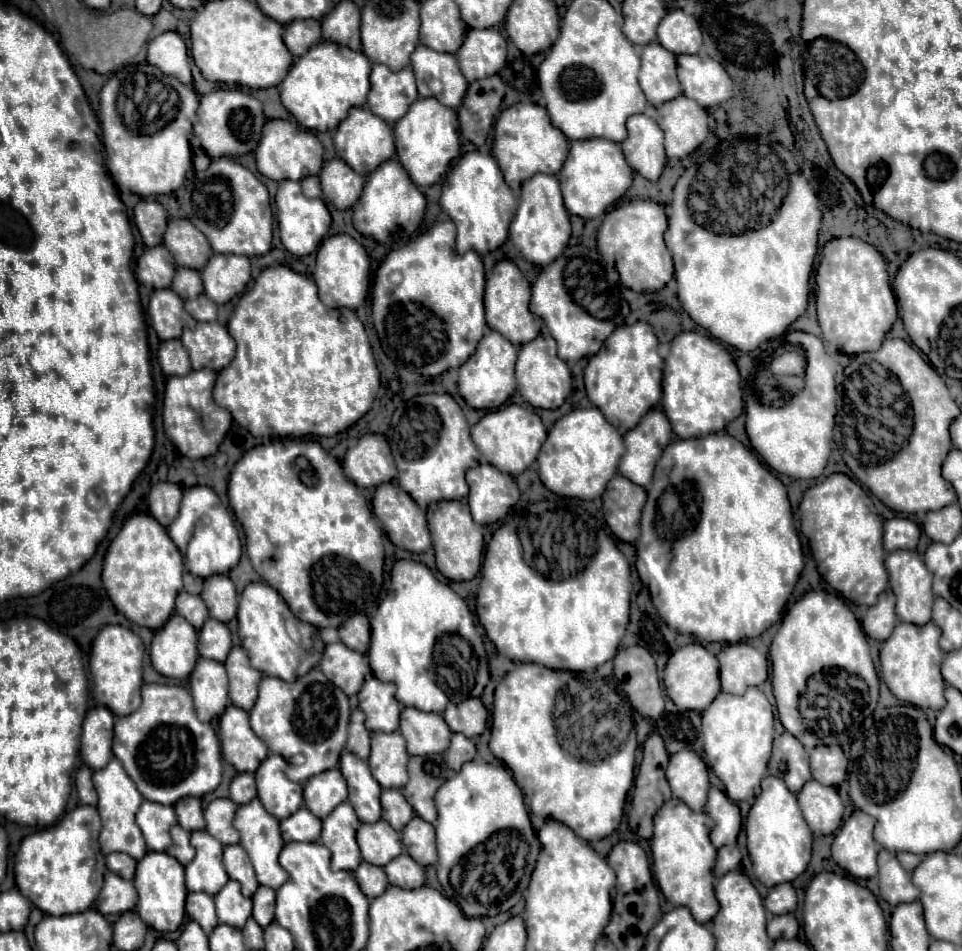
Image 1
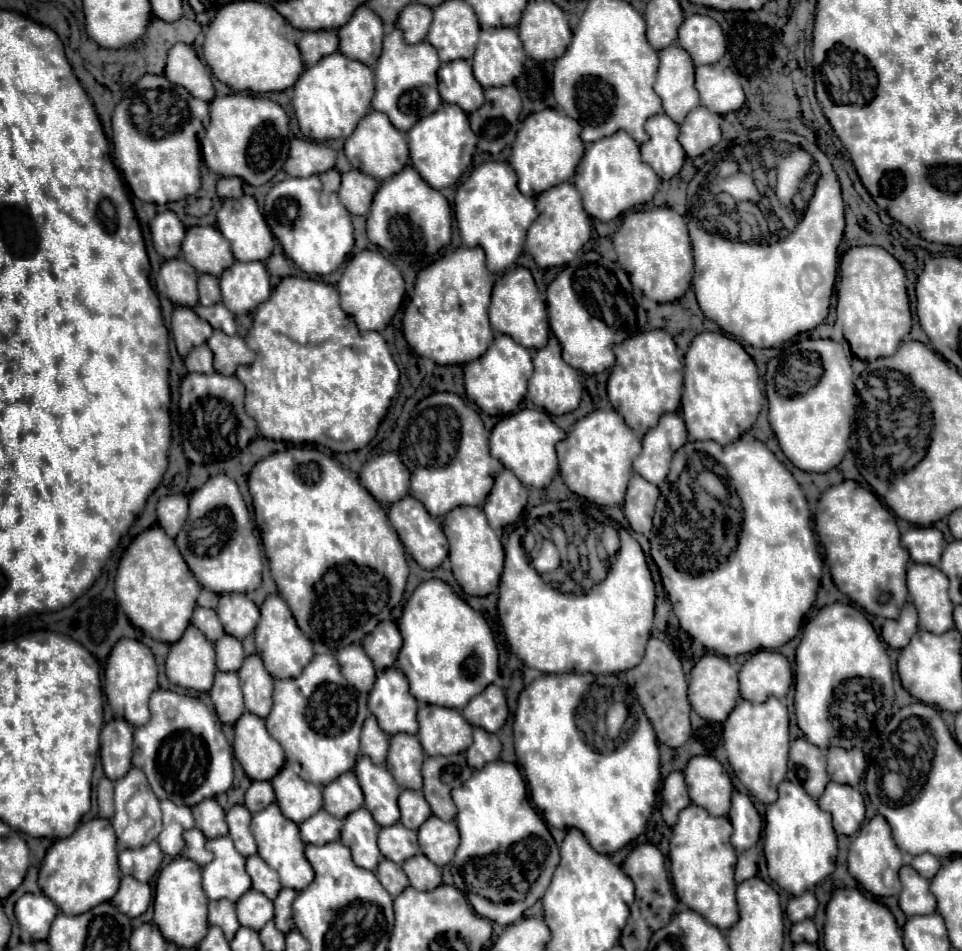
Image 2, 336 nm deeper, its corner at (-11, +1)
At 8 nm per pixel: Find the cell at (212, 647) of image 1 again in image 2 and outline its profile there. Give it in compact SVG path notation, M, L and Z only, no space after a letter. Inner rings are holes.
M224 634L216 644L216 666L222 672L236 672L242 666L244 660L244 650L242 642L236 640L234 636Z

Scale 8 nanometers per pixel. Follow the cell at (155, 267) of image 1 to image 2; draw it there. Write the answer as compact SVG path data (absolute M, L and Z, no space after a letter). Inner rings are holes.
M166 260L160 266L158 272L160 280L160 290L170 298L172 304L176 306L196 306L198 302L198 290L196 290L196 280L198 272L184 260Z

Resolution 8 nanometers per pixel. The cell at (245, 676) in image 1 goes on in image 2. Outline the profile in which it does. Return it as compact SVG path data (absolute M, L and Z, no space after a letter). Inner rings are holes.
M258 654L244 658L238 678L240 678L242 692L244 692L246 710L260 718L266 718L272 708L274 680L272 680L272 676L268 676L268 670L264 668L264 662L260 660Z

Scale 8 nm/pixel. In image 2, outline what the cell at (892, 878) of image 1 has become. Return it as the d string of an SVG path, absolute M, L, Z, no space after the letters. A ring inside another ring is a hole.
M912 866L900 868L900 880L900 908L906 916L930 914L936 910L936 898L930 892L930 882L924 880Z

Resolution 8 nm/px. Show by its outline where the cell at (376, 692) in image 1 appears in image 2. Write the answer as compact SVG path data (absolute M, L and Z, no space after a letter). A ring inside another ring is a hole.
M388 668L376 678L368 708L386 734L418 732L416 698L408 692L408 680L398 668Z

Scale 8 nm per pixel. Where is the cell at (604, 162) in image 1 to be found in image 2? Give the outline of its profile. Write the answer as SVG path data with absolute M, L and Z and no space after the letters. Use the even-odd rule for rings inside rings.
M624 130L586 146L584 158L576 168L574 186L582 194L584 210L596 220L614 220L636 204L650 202L660 178L640 158L640 146Z

